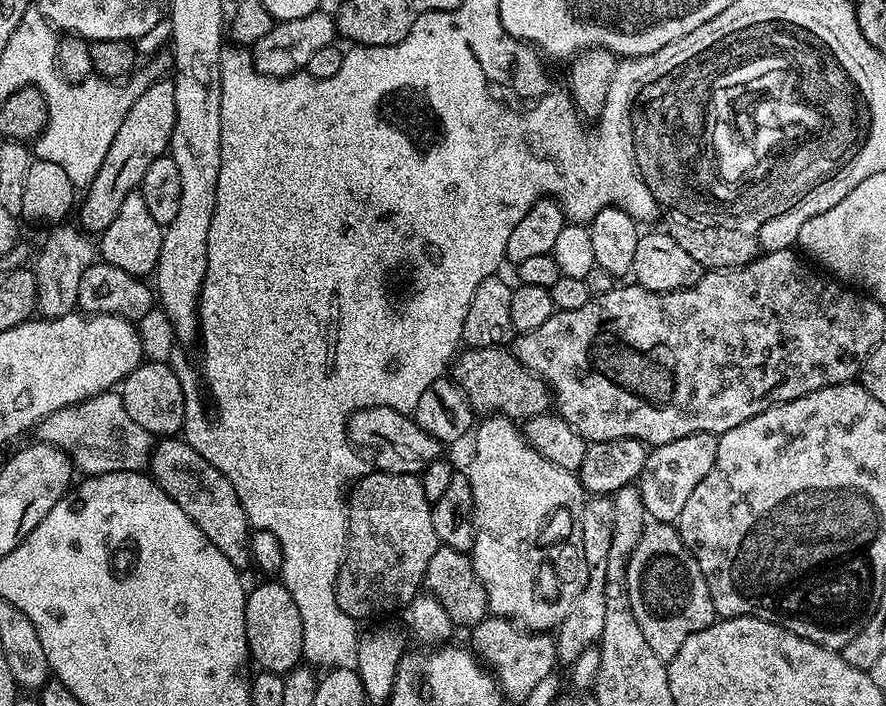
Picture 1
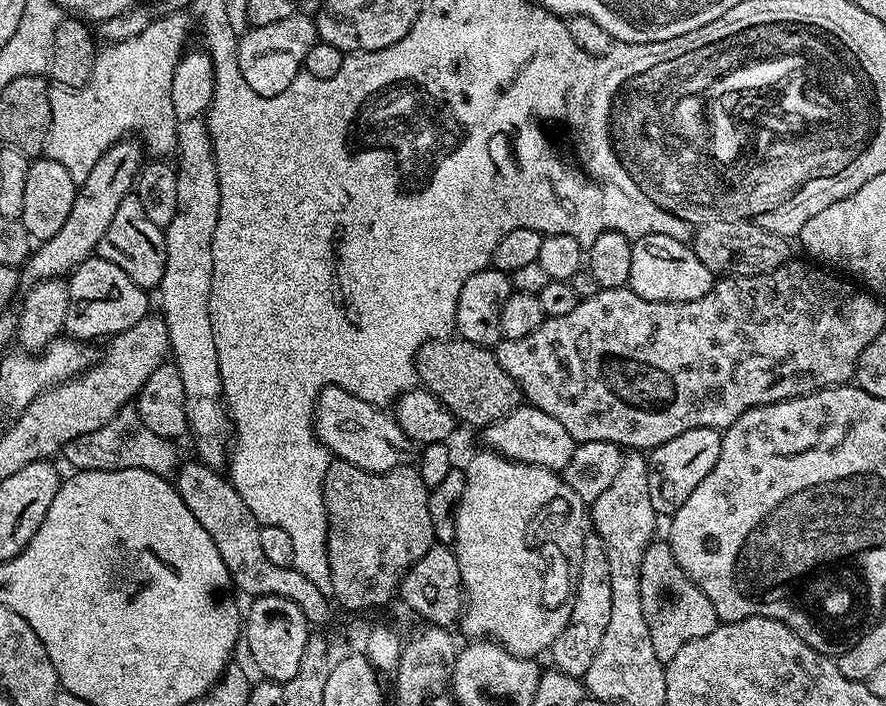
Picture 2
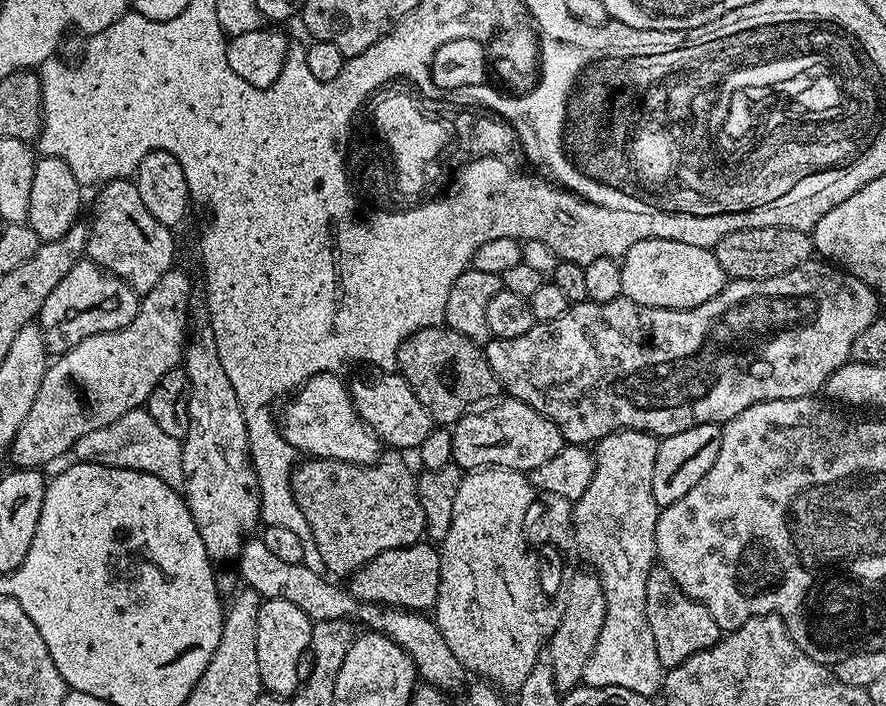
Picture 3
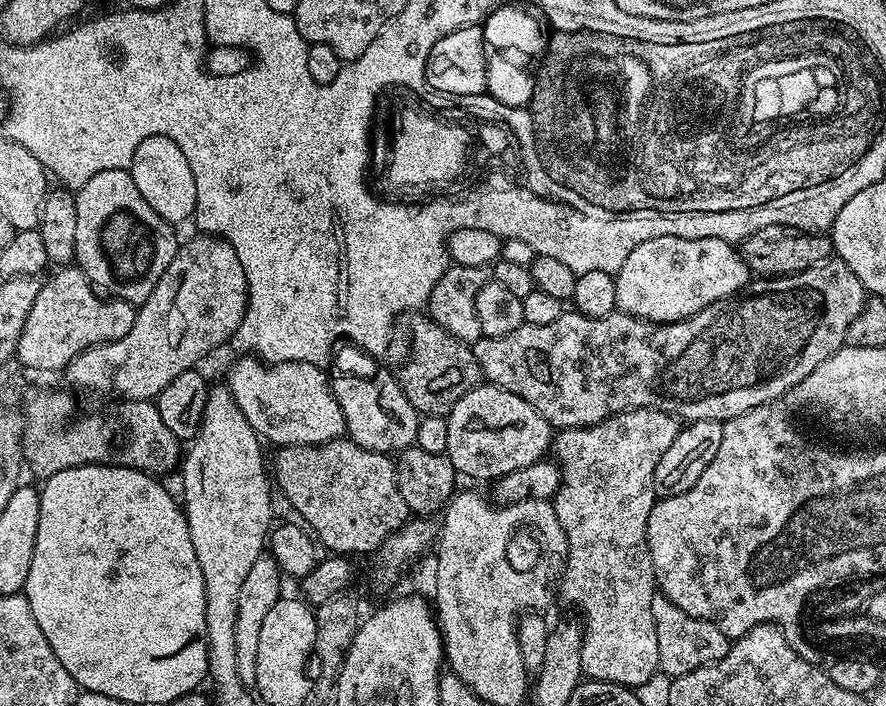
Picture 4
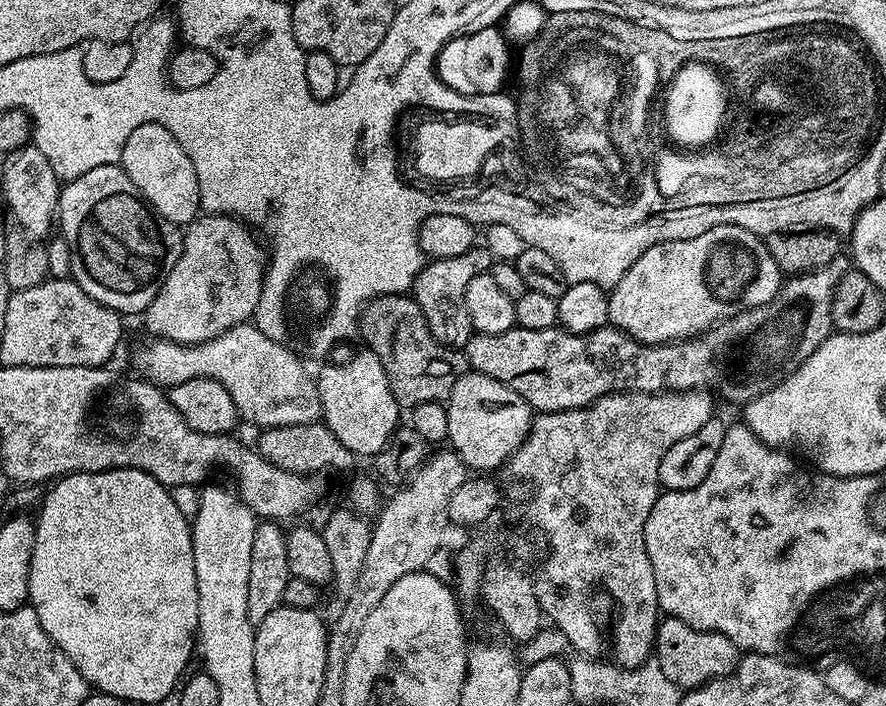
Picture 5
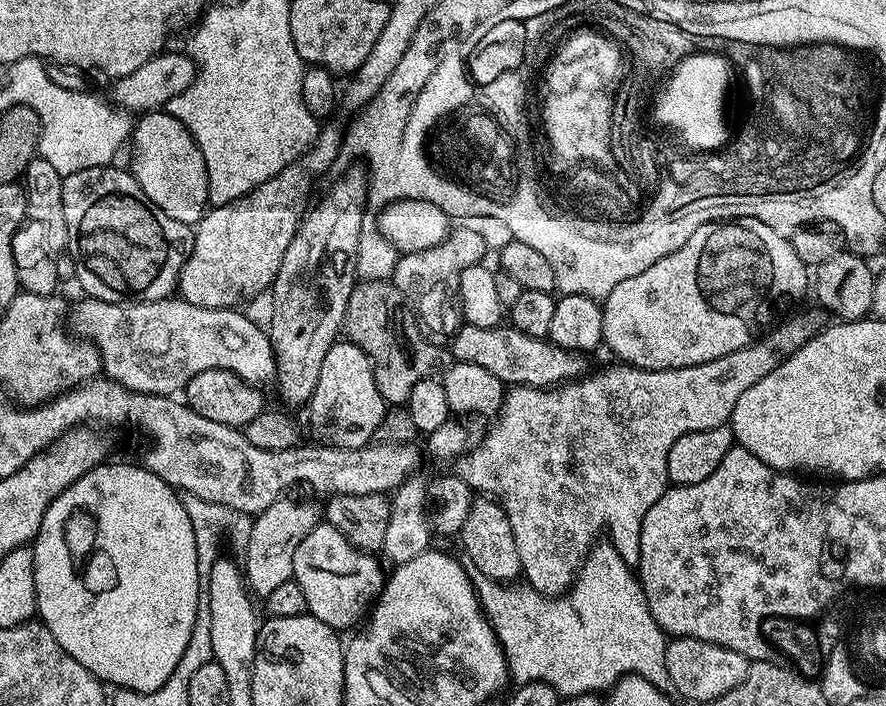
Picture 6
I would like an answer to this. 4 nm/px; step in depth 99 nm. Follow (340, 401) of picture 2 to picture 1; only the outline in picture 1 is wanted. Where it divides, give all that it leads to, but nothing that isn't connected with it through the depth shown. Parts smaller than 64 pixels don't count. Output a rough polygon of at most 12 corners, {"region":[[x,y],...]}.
{"region":[[411,415],[348,419],[348,442],[382,472],[419,474],[442,456]]}

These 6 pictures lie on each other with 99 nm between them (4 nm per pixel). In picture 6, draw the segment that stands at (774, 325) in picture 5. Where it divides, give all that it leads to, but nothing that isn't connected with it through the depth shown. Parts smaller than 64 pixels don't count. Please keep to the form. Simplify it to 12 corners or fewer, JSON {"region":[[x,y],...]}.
{"region":[[461,323],[455,362],[505,386],[554,388],[585,357],[511,326]]}

